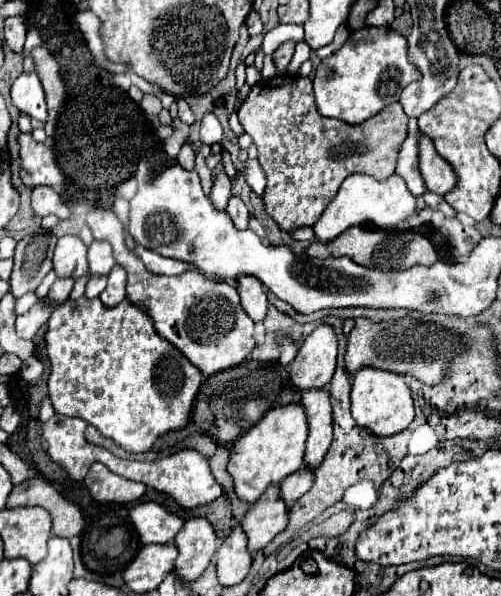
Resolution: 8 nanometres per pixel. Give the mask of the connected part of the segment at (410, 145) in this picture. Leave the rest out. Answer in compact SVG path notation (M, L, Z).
M417 119L409 121L409 137L405 139L401 151L399 151L399 161L397 161L397 175L401 175L411 189L413 195L423 195L427 191L425 181L419 173L419 125Z

